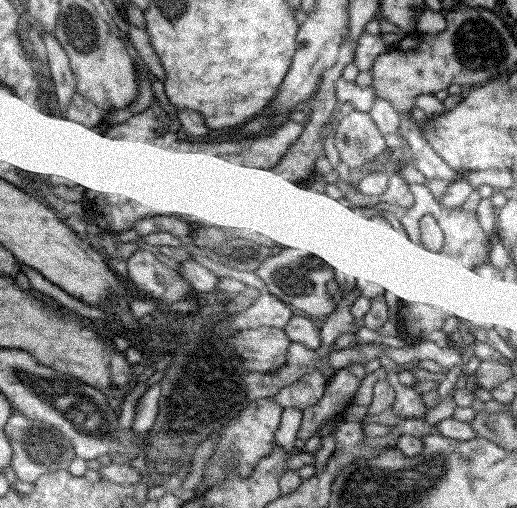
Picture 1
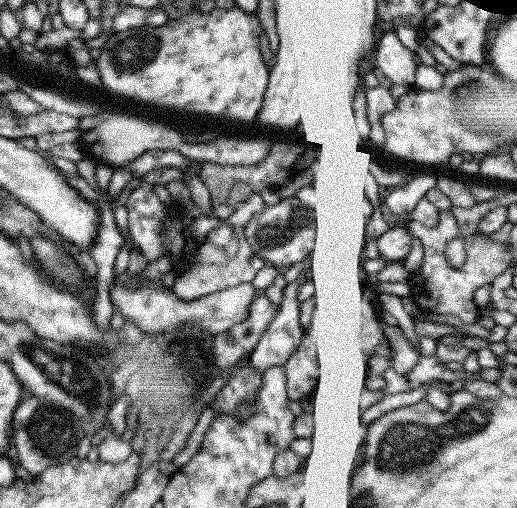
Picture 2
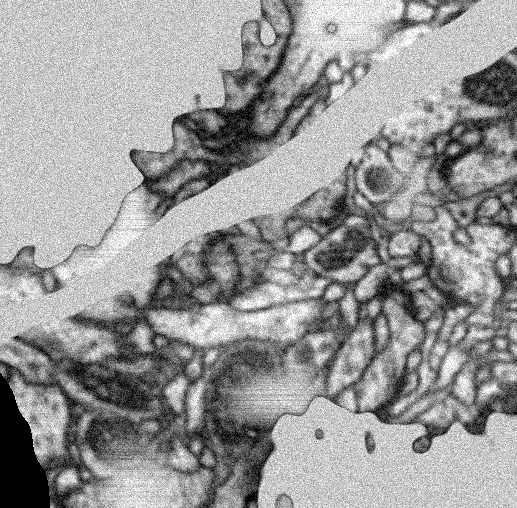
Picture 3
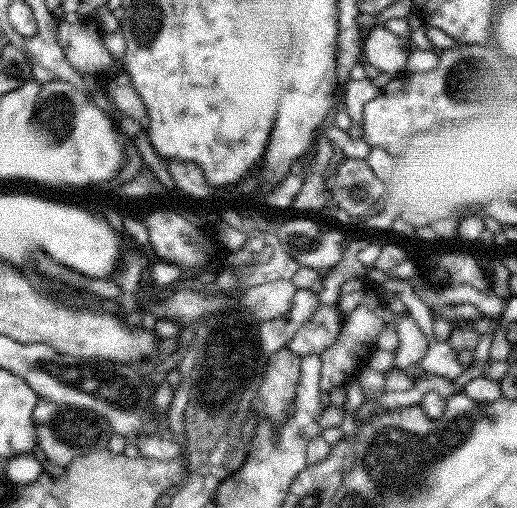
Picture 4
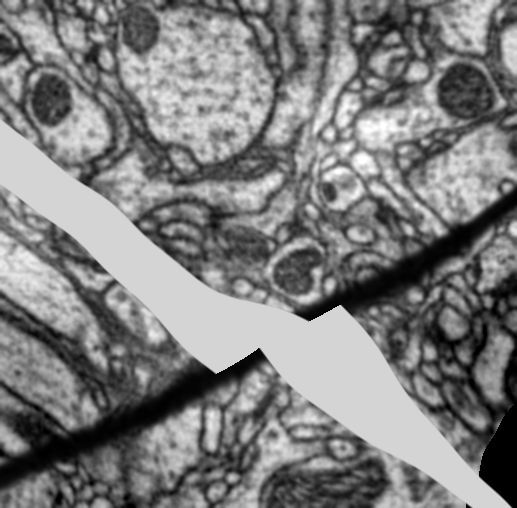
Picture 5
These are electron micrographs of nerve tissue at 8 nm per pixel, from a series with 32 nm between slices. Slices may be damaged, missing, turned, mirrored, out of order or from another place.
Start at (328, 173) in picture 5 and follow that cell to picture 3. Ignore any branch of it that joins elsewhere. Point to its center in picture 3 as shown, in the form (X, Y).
(376, 179)

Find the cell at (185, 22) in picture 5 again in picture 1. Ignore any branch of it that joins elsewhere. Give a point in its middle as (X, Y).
(224, 48)

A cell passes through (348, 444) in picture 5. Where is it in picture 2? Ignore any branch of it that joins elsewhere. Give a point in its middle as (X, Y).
(439, 400)

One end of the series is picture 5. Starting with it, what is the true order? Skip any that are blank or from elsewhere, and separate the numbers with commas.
5, 1, 4, 2, 3

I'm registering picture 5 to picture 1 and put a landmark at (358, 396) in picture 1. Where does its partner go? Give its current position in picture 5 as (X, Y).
(274, 395)

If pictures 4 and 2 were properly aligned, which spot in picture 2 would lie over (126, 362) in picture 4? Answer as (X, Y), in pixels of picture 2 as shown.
(98, 359)

